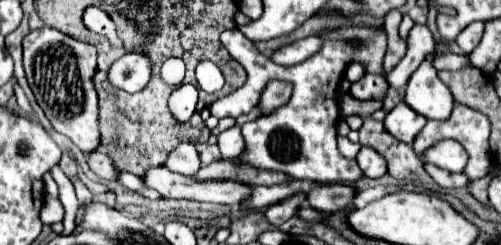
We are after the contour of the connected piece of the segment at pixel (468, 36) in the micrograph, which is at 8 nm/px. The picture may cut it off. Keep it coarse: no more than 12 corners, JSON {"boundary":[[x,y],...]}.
{"boundary":[[472,23],[456,45],[468,55],[480,43],[484,23]]}

